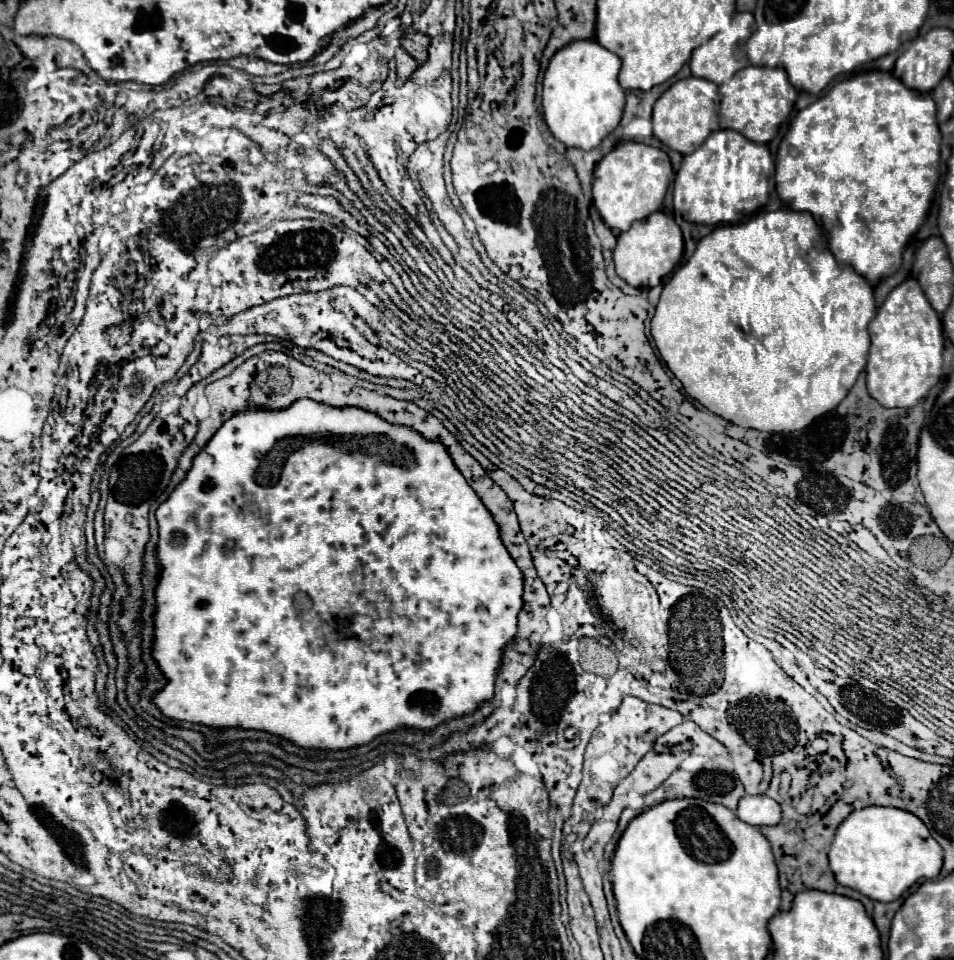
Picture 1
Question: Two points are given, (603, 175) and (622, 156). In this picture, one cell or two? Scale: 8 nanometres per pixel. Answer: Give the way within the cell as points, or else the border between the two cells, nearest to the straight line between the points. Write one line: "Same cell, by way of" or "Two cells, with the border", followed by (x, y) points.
Same cell, by way of (609, 161)

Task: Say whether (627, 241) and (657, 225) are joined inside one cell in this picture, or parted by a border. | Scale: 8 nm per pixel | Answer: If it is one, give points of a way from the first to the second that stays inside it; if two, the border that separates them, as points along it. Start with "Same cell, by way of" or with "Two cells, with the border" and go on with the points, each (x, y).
Same cell, by way of (644, 238)

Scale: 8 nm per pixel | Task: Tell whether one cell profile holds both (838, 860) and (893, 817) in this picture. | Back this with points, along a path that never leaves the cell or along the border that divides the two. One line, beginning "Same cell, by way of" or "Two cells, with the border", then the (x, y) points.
Same cell, by way of (861, 838)

